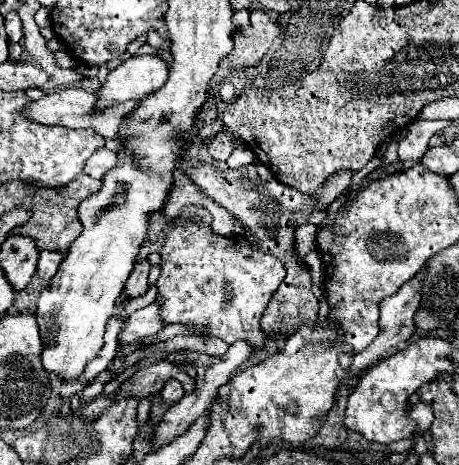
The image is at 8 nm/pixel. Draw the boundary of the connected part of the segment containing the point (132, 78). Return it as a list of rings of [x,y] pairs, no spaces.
[[[154,55],[130,57],[116,69],[112,69],[98,89],[98,101],[94,109],[106,109],[130,99],[144,99],[166,83],[166,61]]]

